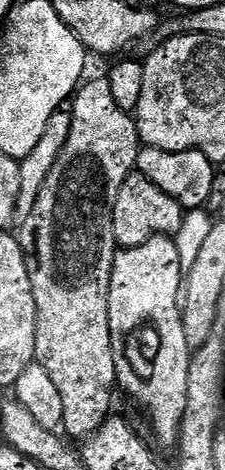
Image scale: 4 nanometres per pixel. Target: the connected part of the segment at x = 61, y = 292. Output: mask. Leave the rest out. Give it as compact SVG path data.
M108 78L93 79L90 83L88 81L82 82L71 99L71 131L70 136L67 137L67 143L63 145L63 149L55 161L54 168L47 175L47 181L43 181L43 189L39 189L39 201L35 201L35 209L31 209L31 217L27 217L27 221L20 224L19 227L21 248L25 254L27 269L29 270L29 276L33 282L33 292L35 293L35 309L37 310L37 332L35 333L35 353L37 358L35 363L36 366L45 370L47 377L51 377L51 382L55 384L55 389L59 389L61 400L63 401L61 427L70 440L78 439L78 441L84 441L92 437L106 423L111 415L109 410L113 407L113 387L115 391L118 386L115 357L113 356L113 346L111 345L111 329L109 328L111 273L113 272L113 259L119 250L115 241L115 229L113 228L113 206L115 205L115 197L119 197L119 189L123 185L123 181L127 181L127 177L134 174L137 166L138 150L137 120L130 112L119 109L119 105L115 105L115 97L111 97L111 85Z

